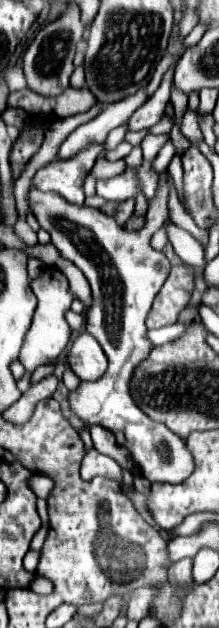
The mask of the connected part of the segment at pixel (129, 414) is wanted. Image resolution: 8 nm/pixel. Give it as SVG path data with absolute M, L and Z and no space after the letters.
M161 172L159 192L149 203L145 228L139 232L127 232L119 228L111 216L97 208L71 204L57 192L41 192L35 186L29 188L27 202L39 226L51 234L51 242L61 252L61 256L71 260L89 280L93 306L87 312L87 332L99 342L109 358L109 370L101 380L93 384L81 384L75 392L69 394L71 410L87 424L99 424L111 430L117 442L131 452L131 458L139 466L141 476L155 482L175 484L183 482L193 472L193 458L185 442L169 432L167 426L151 422L147 414L137 408L129 392L129 382L135 368L143 358L147 358L147 352L151 352L153 346L147 338L145 318L151 310L153 298L161 290L171 270L165 254L149 246L153 232L163 226L167 216L167 196L169 190L165 184L165 172Z

